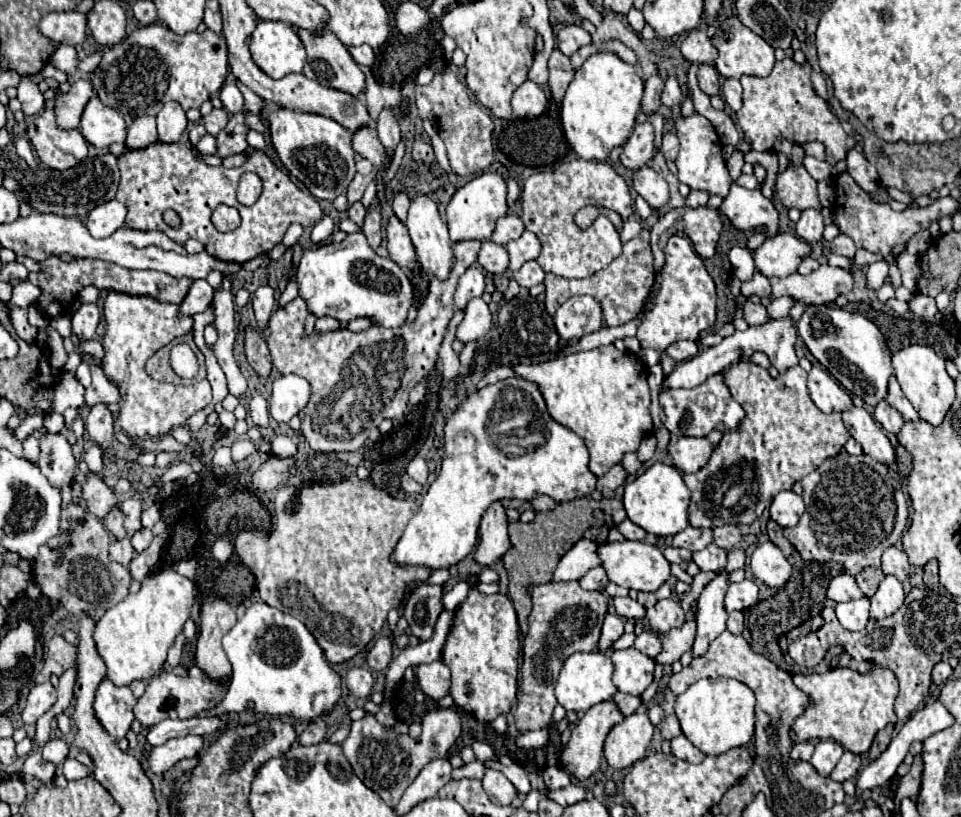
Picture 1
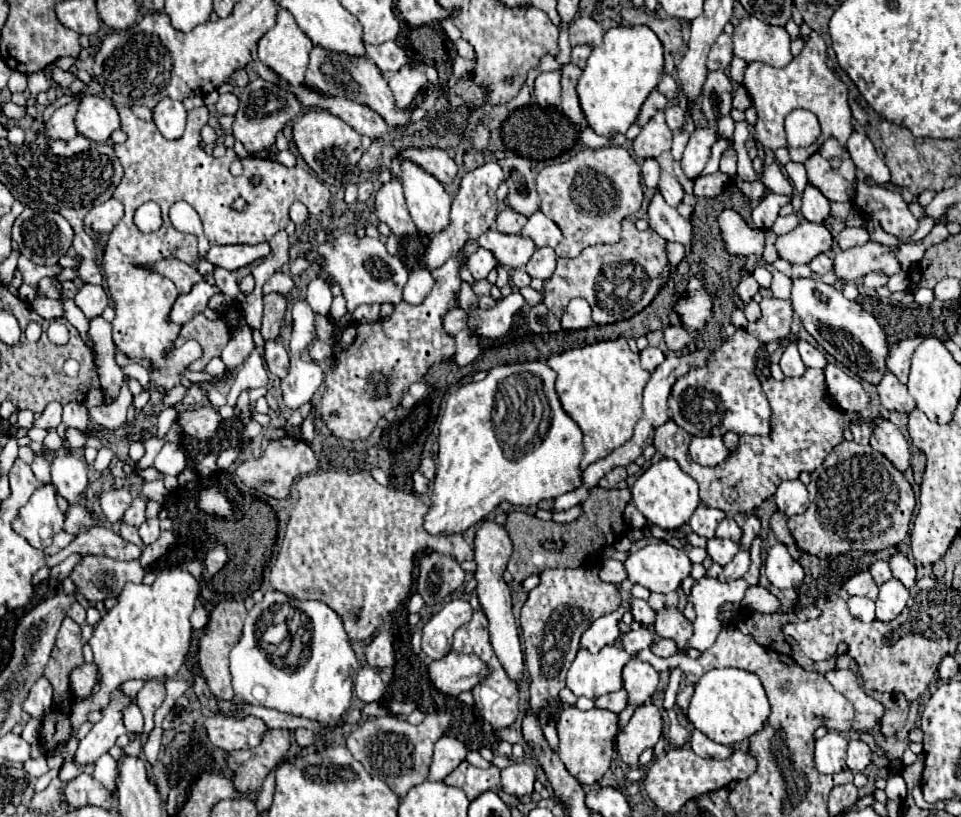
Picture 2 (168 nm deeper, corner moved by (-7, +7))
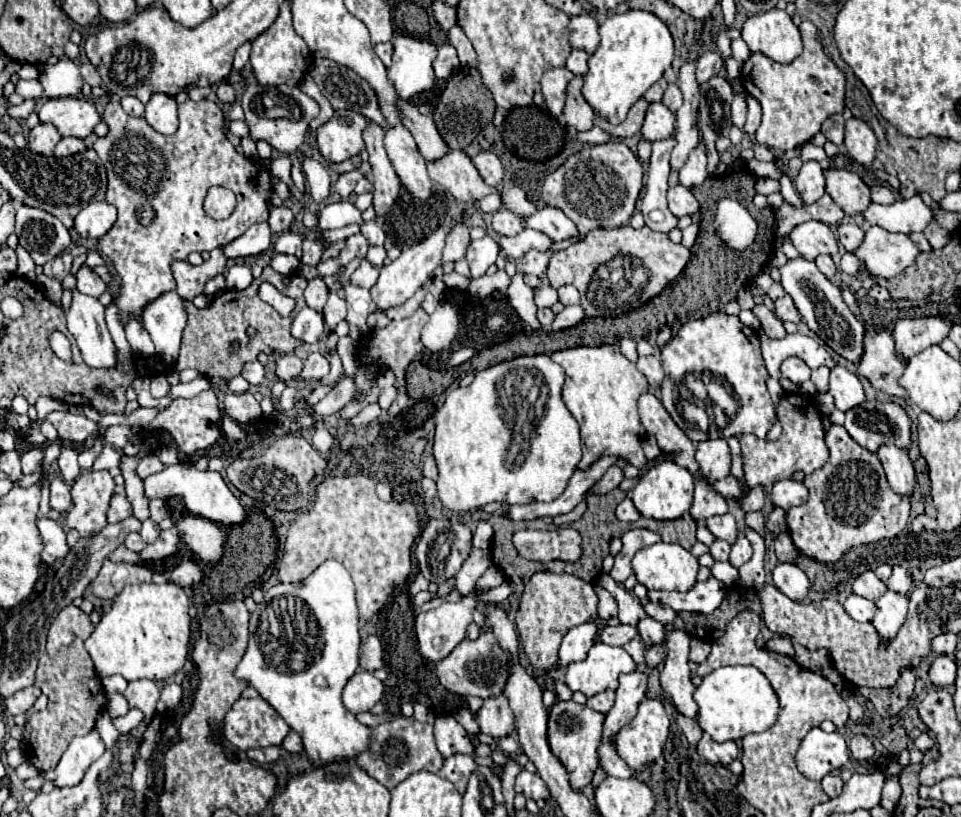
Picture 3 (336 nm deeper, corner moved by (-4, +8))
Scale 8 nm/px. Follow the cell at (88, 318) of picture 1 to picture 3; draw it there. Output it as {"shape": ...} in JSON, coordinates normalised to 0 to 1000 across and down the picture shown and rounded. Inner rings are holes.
{"shape":[[[83,327],[79,341],[81,341],[79,354],[87,361],[94,361],[94,364],[102,366],[110,356],[110,346],[100,334],[96,334],[94,327]]]}

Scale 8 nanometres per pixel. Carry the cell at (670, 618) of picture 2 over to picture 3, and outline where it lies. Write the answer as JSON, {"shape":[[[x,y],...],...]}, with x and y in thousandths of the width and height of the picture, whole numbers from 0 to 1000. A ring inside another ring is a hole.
{"shape":[[[712,770],[693,772],[691,787],[695,794],[695,804],[687,824],[687,836],[689,836],[689,843],[699,853],[706,873],[714,878],[724,878],[726,863],[720,856],[722,838],[718,836],[718,819],[716,819],[718,782],[720,780]]]}

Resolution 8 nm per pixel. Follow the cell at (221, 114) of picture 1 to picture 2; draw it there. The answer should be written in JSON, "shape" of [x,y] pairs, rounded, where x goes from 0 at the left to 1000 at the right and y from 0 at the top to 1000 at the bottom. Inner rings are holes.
{"shape":[[[230,115],[228,125],[224,130],[226,130],[228,140],[245,140],[247,130],[249,130],[249,122],[247,122],[245,115]]]}

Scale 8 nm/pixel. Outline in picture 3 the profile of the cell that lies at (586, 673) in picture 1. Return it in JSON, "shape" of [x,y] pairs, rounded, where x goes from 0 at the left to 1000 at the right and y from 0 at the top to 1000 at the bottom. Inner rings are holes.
{"shape":[[[620,785],[608,809],[591,814],[589,838],[595,846],[604,846],[610,853],[616,853],[631,843],[641,846],[643,826],[660,819],[662,812],[647,792],[637,792]]]}

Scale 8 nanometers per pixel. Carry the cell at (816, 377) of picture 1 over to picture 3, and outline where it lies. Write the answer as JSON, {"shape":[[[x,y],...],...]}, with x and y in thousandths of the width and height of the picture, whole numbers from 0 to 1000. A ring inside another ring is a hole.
{"shape":[[[870,447],[864,454],[864,483],[868,486],[868,496],[874,503],[882,503],[899,491],[899,476],[895,464],[884,457],[880,449]]]}

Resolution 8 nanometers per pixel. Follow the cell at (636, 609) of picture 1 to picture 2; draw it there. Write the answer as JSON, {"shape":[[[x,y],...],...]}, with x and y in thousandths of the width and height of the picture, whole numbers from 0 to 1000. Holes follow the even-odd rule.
{"shape":[[[659,732],[659,737],[657,737],[657,749],[659,749],[661,761],[665,761],[665,764],[669,764],[669,766],[680,766],[680,761],[682,761],[682,747],[675,744],[675,739],[673,739],[671,734]]]}

